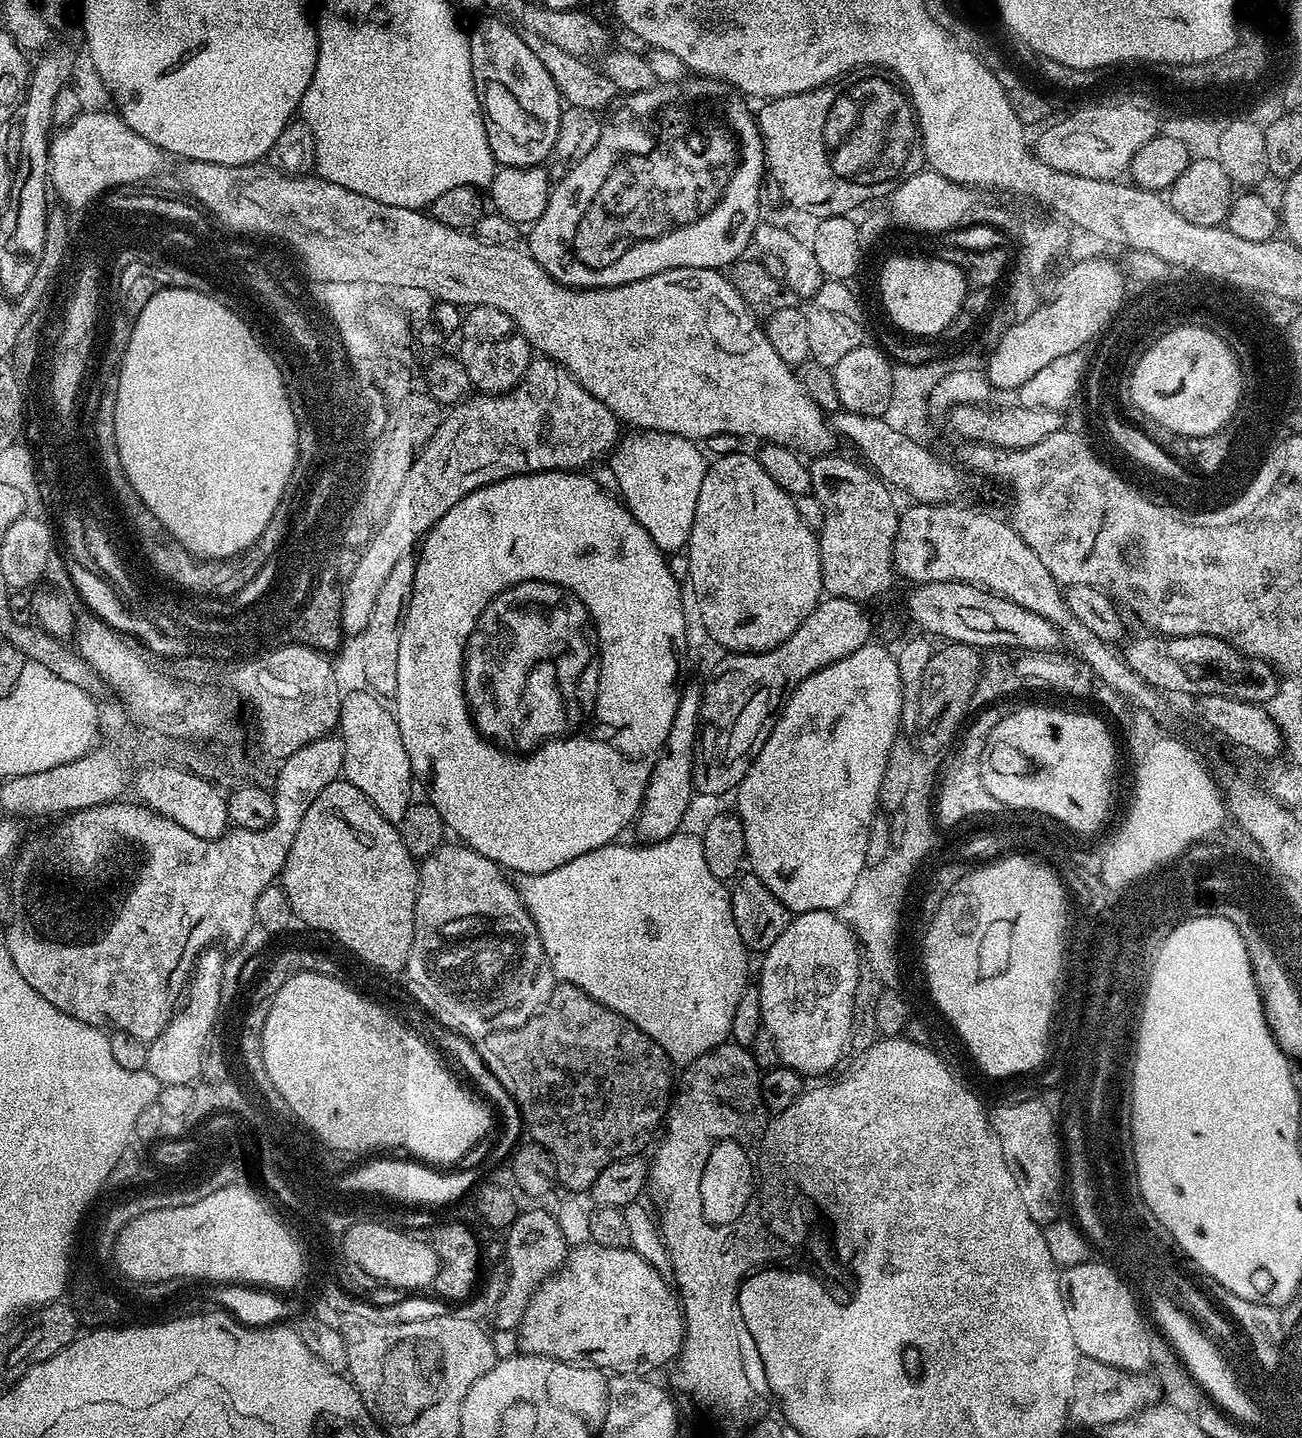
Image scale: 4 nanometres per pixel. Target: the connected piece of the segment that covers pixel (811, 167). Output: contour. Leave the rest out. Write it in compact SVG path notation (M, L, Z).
M823 84L821 88L815 88L802 94L793 96L777 96L769 99L755 113L756 125L760 131L760 137L764 143L764 162L770 173L770 180L780 187L780 192L801 212L805 217L812 218L812 204L822 202L822 194L818 194L822 188L818 184L818 162L816 162L816 118L826 116L828 102L834 98L834 90L831 84Z

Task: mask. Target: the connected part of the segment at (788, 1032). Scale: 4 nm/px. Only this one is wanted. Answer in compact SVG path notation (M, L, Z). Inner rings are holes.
M802 912L789 919L786 930L774 946L762 953L758 989L761 1022L774 1038L783 1067L792 1068L805 1078L828 1072L844 1056L848 1035L853 1035L854 990L859 980L860 949L855 935L840 917L825 912Z

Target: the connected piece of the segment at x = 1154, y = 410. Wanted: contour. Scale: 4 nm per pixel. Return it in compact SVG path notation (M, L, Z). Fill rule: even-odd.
M1201 332L1174 334L1143 356L1133 368L1130 388L1136 412L1179 436L1210 436L1224 428L1236 407L1238 377L1225 344Z

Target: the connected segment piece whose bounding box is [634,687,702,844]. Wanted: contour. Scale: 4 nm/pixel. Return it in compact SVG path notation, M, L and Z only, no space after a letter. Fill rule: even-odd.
M685 687L680 694L678 710L674 714L674 722L670 726L670 734L664 743L664 751L656 757L654 770L648 779L644 791L644 800L640 804L638 819L634 828L640 831L641 841L657 844L659 840L669 840L675 832L681 831L684 815L692 804L694 789L692 771L696 765L696 745L700 727L701 689Z

